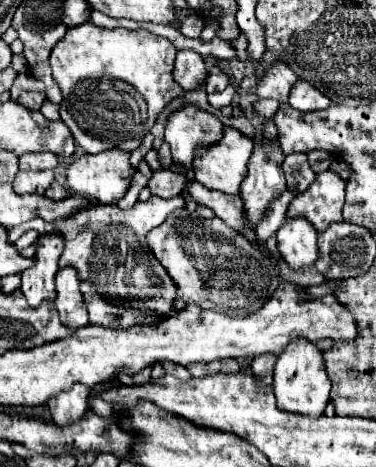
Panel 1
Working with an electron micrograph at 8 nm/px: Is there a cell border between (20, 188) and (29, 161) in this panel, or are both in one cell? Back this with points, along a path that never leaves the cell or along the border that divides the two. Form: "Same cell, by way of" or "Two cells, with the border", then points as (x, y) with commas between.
Two cells, with the border (20, 170), (54, 170)

